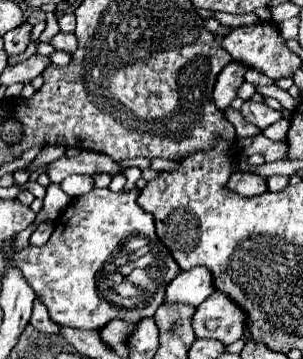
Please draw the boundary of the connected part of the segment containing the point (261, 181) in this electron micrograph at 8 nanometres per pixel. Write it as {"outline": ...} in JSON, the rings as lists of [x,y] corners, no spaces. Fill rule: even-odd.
{"outline":[[[231,174],[229,182],[225,184],[227,190],[239,194],[239,196],[259,196],[263,192],[267,192],[267,186],[265,186],[265,178],[259,178],[259,176],[253,176],[253,174]]]}

